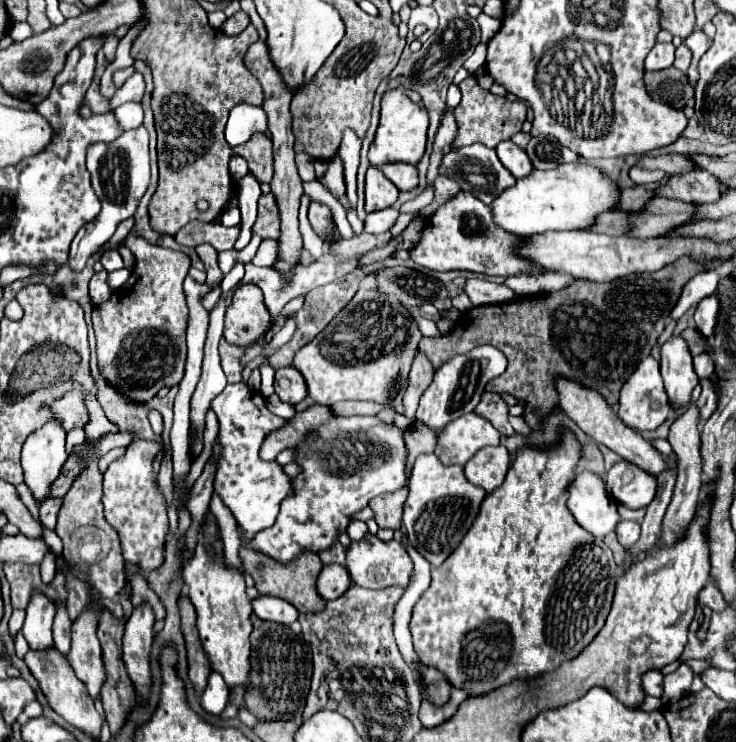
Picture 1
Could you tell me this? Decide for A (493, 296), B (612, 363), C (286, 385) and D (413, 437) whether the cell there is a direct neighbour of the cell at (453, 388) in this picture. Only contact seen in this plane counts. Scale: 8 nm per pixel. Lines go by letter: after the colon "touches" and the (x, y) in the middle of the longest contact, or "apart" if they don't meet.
A: apart
B: touches (479, 346)
C: apart
D: touches (425, 426)

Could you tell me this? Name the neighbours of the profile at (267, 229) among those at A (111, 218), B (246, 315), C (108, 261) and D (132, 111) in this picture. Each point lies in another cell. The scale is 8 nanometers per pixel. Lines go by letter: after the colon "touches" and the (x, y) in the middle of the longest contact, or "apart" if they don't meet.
A: apart
B: apart
C: apart
D: apart

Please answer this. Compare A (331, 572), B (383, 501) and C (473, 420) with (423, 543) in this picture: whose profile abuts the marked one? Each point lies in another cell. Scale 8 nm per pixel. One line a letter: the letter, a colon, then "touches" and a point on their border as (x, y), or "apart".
A: apart
B: touches (403, 506)
C: touches (445, 464)

